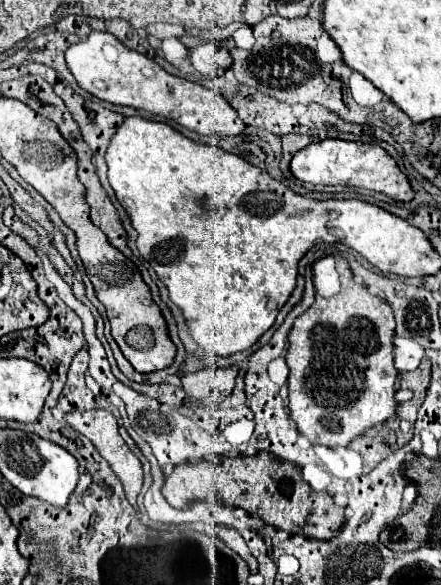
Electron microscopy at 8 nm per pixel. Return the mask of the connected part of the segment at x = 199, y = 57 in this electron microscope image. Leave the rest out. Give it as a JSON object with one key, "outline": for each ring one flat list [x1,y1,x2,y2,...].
{"outline":[[201,43,193,49,189,49,189,59,203,77,213,77,225,69,231,67,233,59,225,47,219,47,215,43]]}

